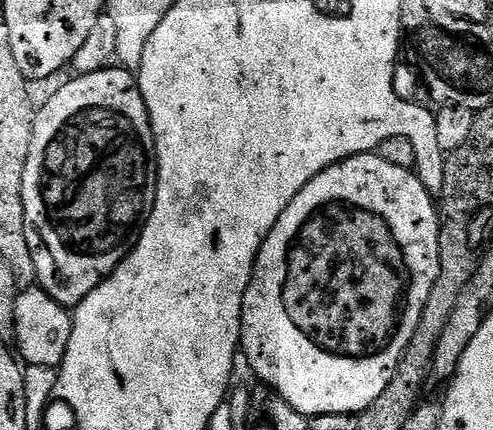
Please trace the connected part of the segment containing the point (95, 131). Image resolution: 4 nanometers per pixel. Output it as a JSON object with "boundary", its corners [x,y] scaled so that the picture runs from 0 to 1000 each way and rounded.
{"boundary":[[[219,158],[199,163],[187,172],[162,172],[146,179],[146,191],[136,191],[95,240],[77,249],[71,270],[71,295],[67,298],[67,344],[59,344],[59,372],[51,381],[51,419],[47,421],[47,463],[51,465],[51,558],[59,558],[59,586],[67,586],[67,614],[71,616],[71,642],[77,663],[87,667],[91,679],[99,679],[99,688],[108,688],[108,698],[116,698],[116,707],[138,716],[150,716],[160,709],[164,698],[172,698],[172,688],[181,688],[181,679],[189,679],[189,670],[197,670],[197,660],[205,660],[243,619],[254,605],[254,595],[262,595],[262,586],[278,567],[278,558],[286,549],[286,540],[298,519],[298,505],[310,493],[310,474],[318,465],[318,353],[314,351],[314,319],[310,316],[310,298],[306,295],[306,272],[298,258],[294,233],[286,223],[286,205],[282,202],[282,184],[264,163],[247,158]]]}

